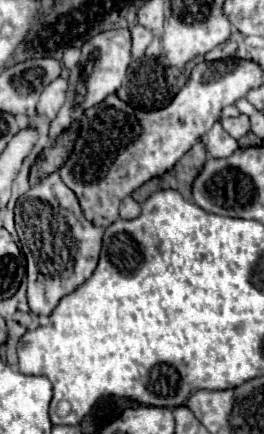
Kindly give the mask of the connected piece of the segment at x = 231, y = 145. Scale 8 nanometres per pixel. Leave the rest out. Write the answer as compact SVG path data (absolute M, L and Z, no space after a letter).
M214 124L214 128L206 134L204 142L210 158L228 158L238 150L238 142L228 136L220 124Z

